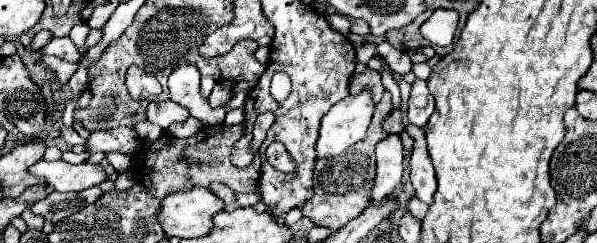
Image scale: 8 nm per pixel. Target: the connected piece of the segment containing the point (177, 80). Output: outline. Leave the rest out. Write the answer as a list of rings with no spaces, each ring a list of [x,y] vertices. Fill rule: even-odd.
[[[193,64],[177,66],[169,76],[169,92],[171,100],[185,106],[193,118],[197,118],[203,126],[219,126],[225,120],[225,106],[211,108],[199,94],[199,70]]]

